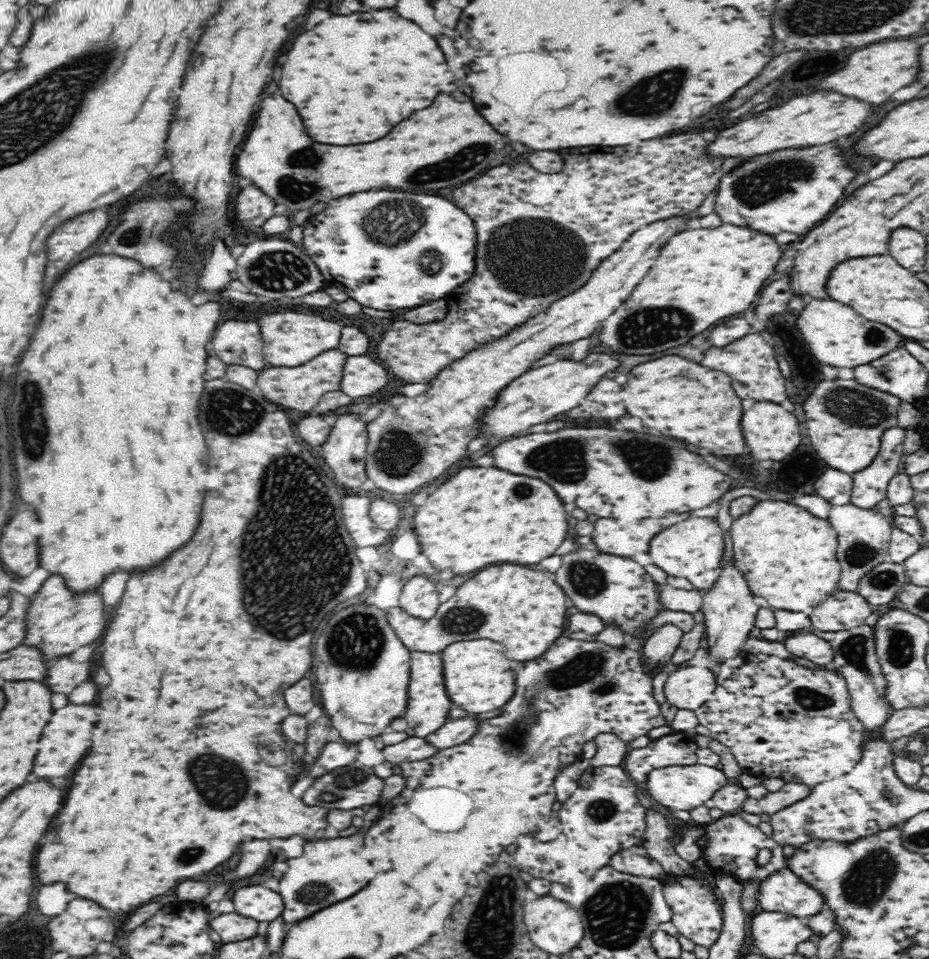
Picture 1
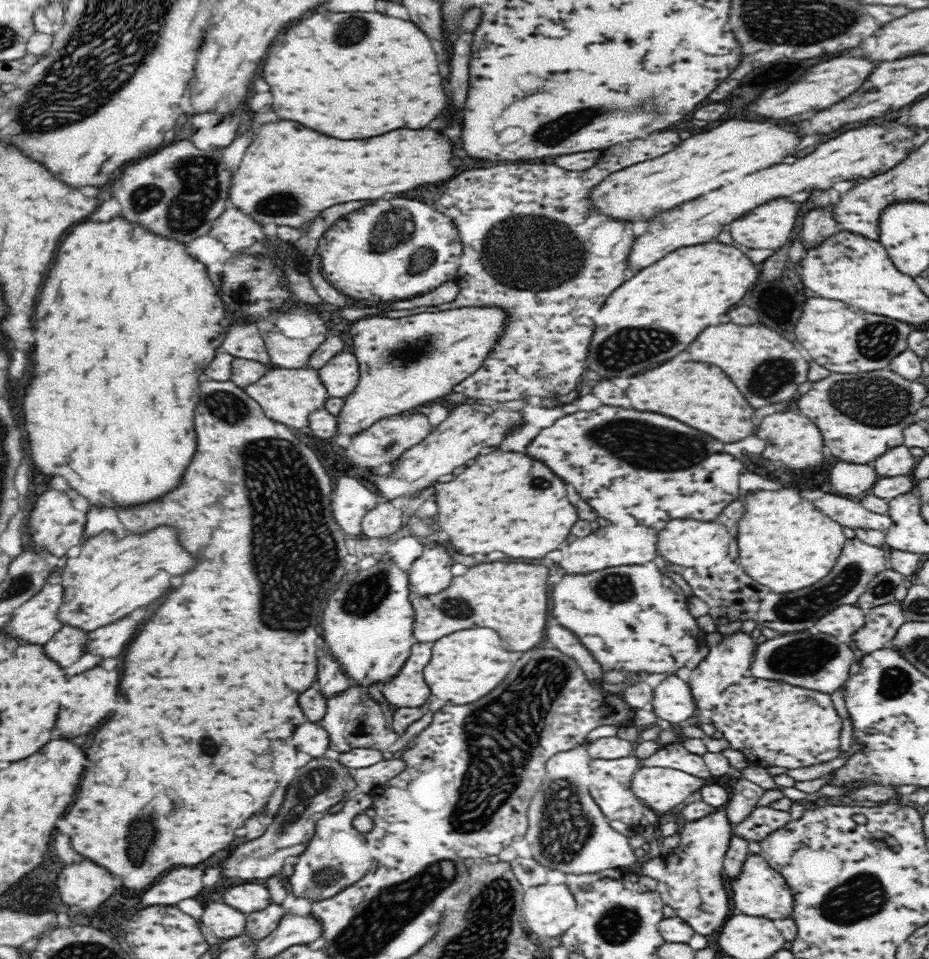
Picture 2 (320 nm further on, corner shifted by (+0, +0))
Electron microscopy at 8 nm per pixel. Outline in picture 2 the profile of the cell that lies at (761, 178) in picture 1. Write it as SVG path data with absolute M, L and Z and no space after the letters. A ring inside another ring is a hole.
M774 199L754 208L728 225L732 238L748 248L777 250L792 234L802 203Z

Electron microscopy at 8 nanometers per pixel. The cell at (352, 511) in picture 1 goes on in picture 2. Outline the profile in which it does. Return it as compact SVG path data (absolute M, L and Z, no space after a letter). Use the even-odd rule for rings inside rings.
M342 476L334 488L332 512L344 534L354 534L362 539L361 520L380 502L378 495L371 492L354 478Z

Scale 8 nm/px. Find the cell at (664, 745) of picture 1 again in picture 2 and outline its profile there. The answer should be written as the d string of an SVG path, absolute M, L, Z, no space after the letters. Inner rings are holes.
M683 743L660 746L651 756L641 760L641 766L676 769L690 776L711 780L703 756L688 752Z

